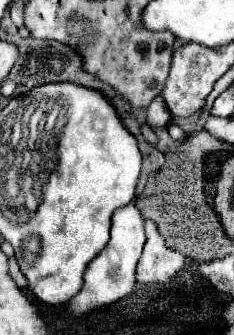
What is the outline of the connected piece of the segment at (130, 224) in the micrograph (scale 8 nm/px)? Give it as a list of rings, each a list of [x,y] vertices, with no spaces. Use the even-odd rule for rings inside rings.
[[[128,204],[120,210],[116,210],[112,214],[112,226],[110,226],[110,242],[106,244],[106,248],[88,264],[86,272],[84,272],[84,288],[72,298],[72,302],[68,302],[68,312],[72,316],[80,316],[86,314],[90,310],[108,306],[124,296],[128,296],[134,290],[136,278],[134,278],[134,270],[136,270],[136,262],[142,254],[142,248],[146,244],[146,234],[144,234],[144,218],[140,214],[140,210],[136,208],[136,204]]]

